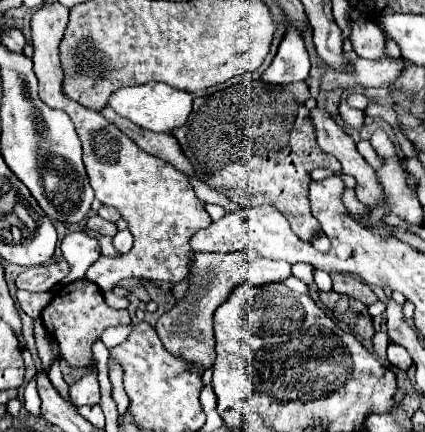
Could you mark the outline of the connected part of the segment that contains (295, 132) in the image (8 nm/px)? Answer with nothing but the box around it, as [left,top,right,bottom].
[172,80,340,242]

